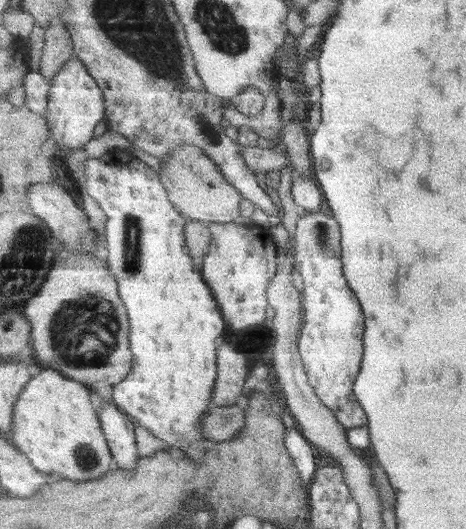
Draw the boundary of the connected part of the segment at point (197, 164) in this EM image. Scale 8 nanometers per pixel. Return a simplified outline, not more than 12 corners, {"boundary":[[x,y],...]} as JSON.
{"boundary":[[198,145],[161,163],[169,199],[188,220],[227,224],[241,192]]}

